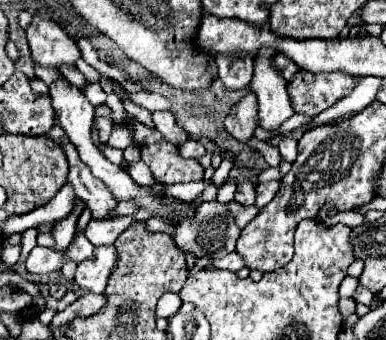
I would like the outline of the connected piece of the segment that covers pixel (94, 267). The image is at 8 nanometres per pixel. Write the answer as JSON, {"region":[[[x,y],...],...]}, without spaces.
{"region":[[[99,246],[99,248],[95,248],[95,252],[89,260],[79,262],[73,280],[79,288],[101,294],[105,290],[107,280],[115,266],[117,266],[115,246]]]}

